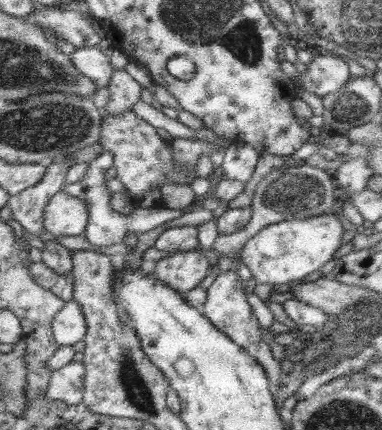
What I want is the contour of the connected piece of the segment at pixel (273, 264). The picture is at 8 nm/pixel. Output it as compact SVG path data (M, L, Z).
M323 212L305 219L279 221L255 233L236 256L249 268L257 285L270 283L275 286L303 280L333 259L333 254L341 246L343 228L332 212Z

